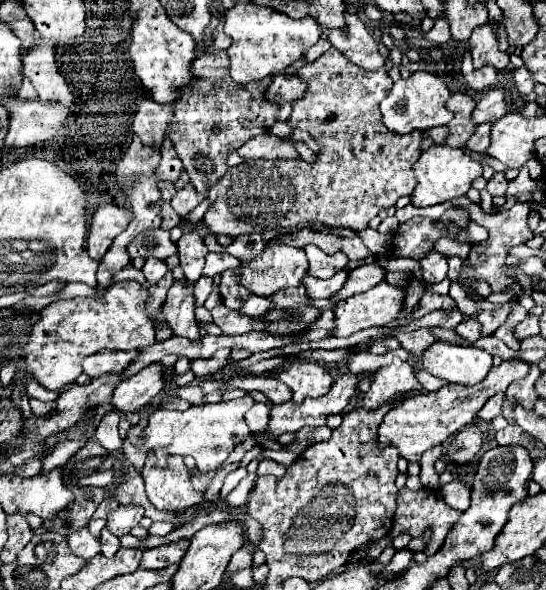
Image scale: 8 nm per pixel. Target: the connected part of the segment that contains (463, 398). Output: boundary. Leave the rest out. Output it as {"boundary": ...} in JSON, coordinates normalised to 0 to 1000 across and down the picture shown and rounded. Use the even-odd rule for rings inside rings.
{"boundary":[[[930,610],[919,614],[916,620],[901,620],[894,637],[868,651],[868,654],[842,654],[842,651],[817,651],[799,664],[780,664],[766,668],[755,675],[744,675],[733,681],[725,692],[718,692],[692,729],[692,746],[696,756],[707,753],[725,753],[733,769],[751,783],[751,780],[769,780],[780,763],[791,756],[810,753],[824,736],[842,732],[857,715],[864,715],[875,702],[875,695],[886,688],[886,681],[905,671],[908,664],[927,664],[927,658],[941,647],[952,644],[967,634],[971,620],[956,610]]]}

